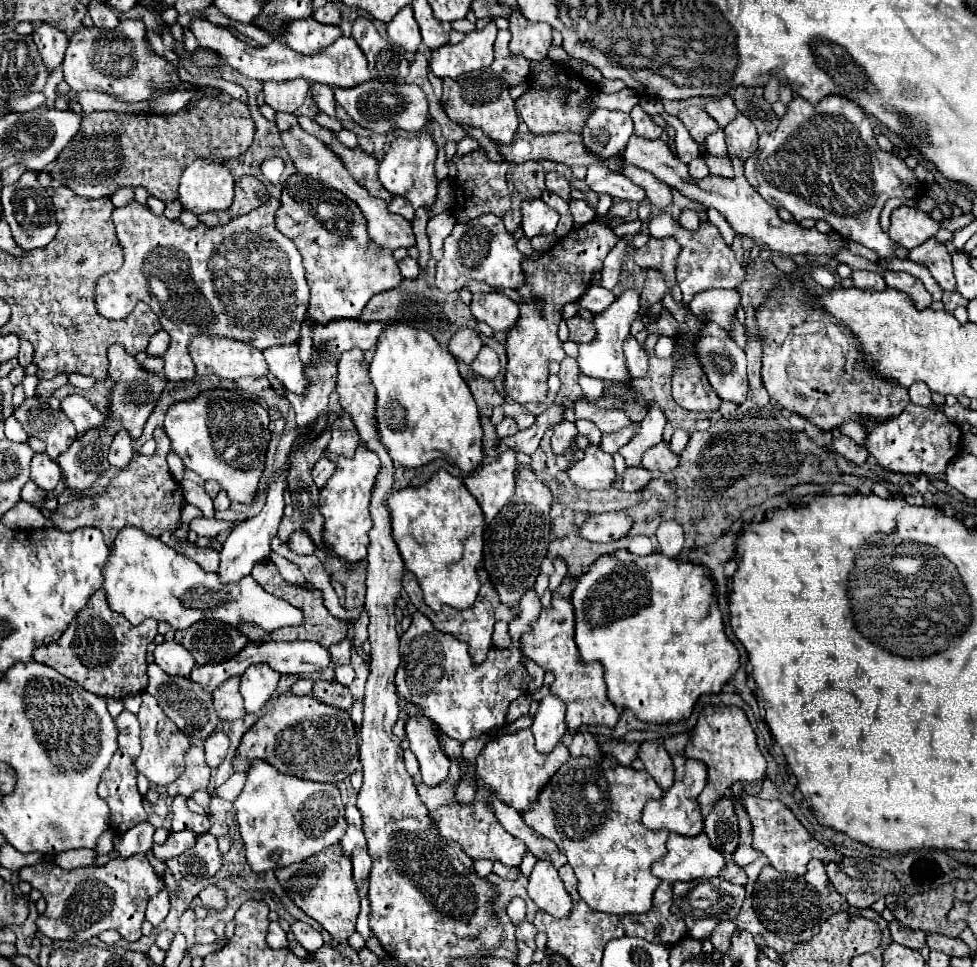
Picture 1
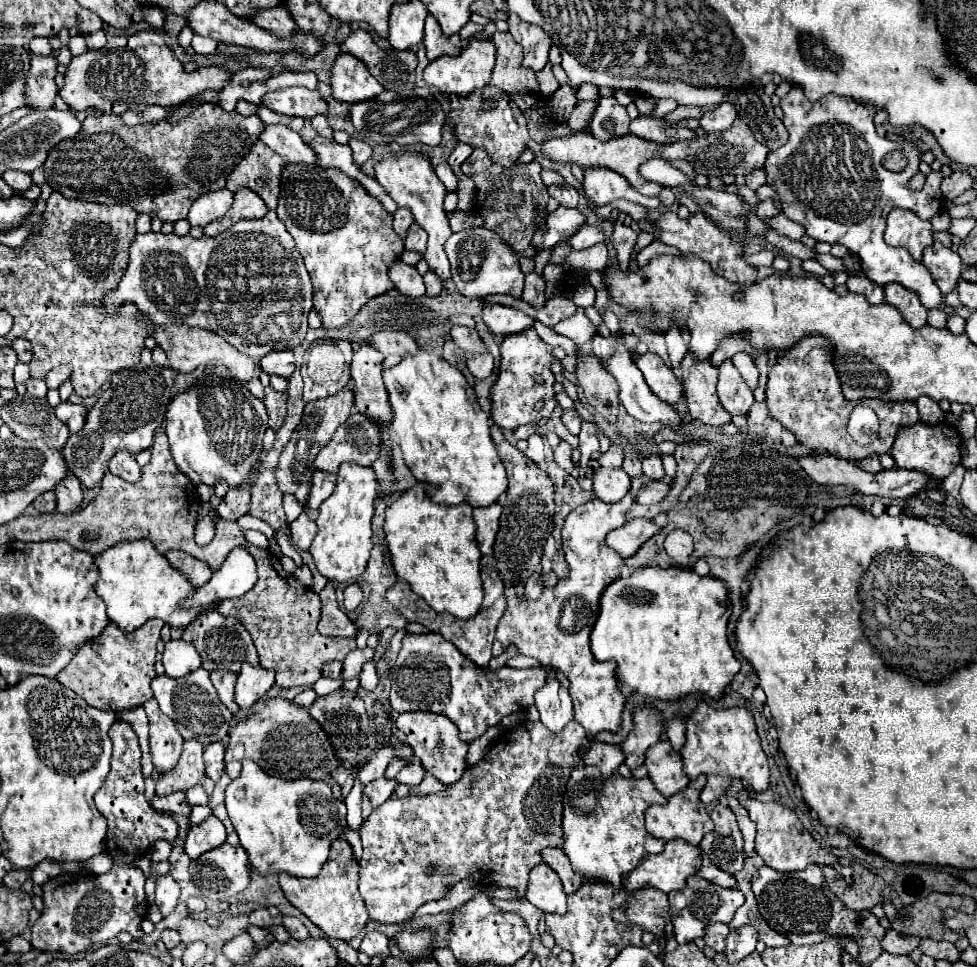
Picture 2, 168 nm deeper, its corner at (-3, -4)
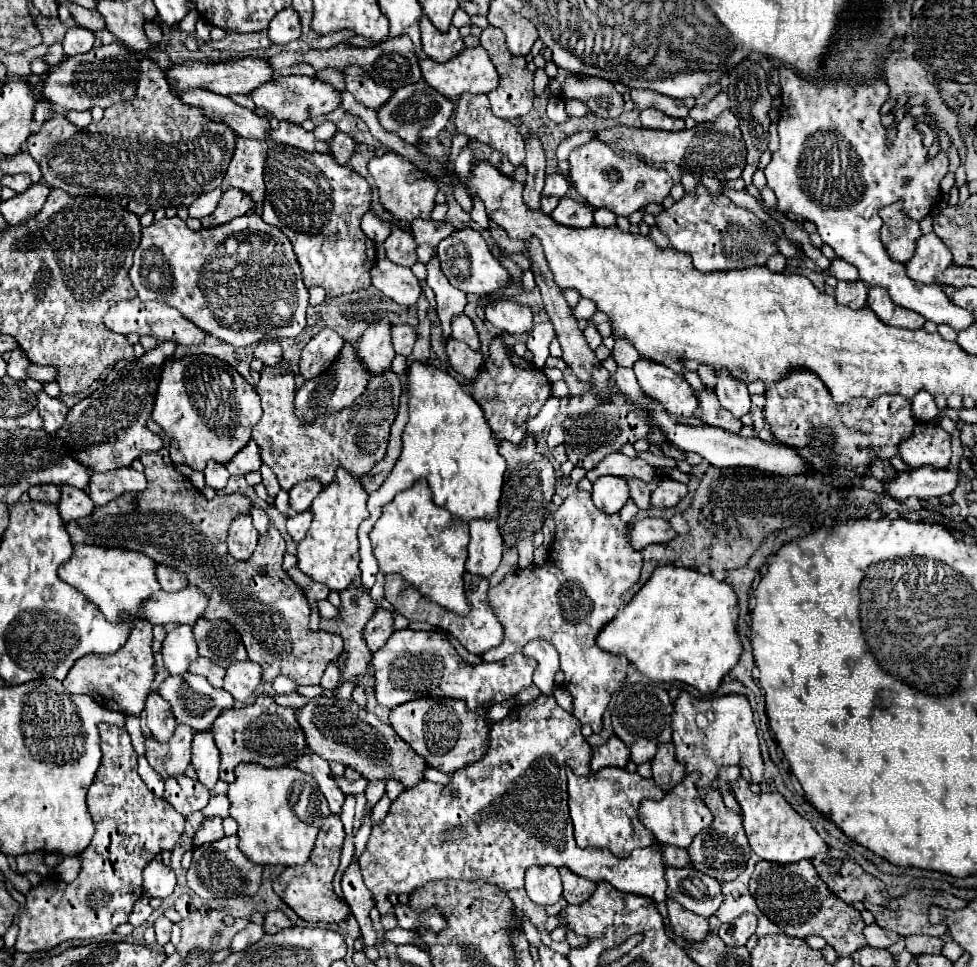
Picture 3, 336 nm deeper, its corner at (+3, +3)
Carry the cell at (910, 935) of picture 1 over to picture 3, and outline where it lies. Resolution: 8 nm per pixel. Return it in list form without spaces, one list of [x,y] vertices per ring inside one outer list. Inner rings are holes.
[[[870,924],[864,928],[864,938],[866,938],[868,946],[872,946],[872,948],[888,948],[898,940],[898,934],[888,932],[876,924]]]

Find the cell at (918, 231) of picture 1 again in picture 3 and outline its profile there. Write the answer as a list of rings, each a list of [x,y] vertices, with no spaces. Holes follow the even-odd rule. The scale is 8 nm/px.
[[[894,202],[880,210],[880,218],[884,220],[880,230],[880,240],[894,262],[906,264],[914,254],[914,244],[922,236],[918,222],[902,216],[902,204]]]

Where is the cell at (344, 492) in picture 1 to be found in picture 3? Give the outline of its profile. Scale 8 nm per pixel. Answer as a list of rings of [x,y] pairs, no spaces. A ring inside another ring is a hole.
[[[338,470],[332,484],[322,488],[322,492],[312,502],[310,510],[314,514],[314,520],[306,538],[298,544],[296,566],[314,582],[326,584],[328,590],[342,592],[352,584],[354,578],[360,576],[358,526],[362,524],[362,520],[370,516],[366,508],[366,500],[368,500],[368,494],[360,486],[360,482],[354,480],[346,470]]]

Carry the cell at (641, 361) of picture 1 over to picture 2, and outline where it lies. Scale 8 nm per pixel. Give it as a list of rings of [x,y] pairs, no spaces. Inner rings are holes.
[[[636,353],[634,361],[656,397],[660,397],[666,403],[676,403],[682,397],[682,387],[680,387],[678,377],[672,373],[672,369],[666,367],[666,363],[658,355],[654,353],[638,355]]]

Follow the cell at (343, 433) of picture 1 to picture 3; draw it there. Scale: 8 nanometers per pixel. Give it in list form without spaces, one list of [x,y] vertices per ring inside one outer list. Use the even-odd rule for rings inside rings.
[[[286,360],[276,366],[264,366],[254,388],[262,400],[264,414],[254,426],[252,440],[260,446],[262,462],[276,472],[282,490],[290,490],[298,482],[310,478],[328,486],[338,468],[348,470],[354,478],[362,478],[376,462],[384,460],[390,426],[396,420],[402,396],[402,380],[392,368],[372,376],[366,392],[356,398],[354,406],[332,416],[318,416],[314,422],[304,422],[294,412],[296,384],[294,372]]]

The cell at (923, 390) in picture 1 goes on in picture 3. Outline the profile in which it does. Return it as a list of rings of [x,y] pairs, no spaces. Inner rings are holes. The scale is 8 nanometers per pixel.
[[[918,392],[918,394],[912,398],[912,412],[914,412],[914,418],[916,418],[918,422],[928,422],[928,420],[936,418],[938,408],[936,408],[934,396],[930,396],[928,392]]]

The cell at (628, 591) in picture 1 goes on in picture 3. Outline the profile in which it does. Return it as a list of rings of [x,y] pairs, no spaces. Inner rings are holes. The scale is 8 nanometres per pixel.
[[[660,566],[654,570],[652,578],[644,584],[644,588],[640,588],[640,592],[632,598],[630,604],[626,604],[620,614],[610,622],[606,624],[606,630],[602,630],[598,634],[598,646],[606,652],[612,652],[612,654],[624,654],[642,674],[646,674],[650,680],[654,682],[670,682],[670,680],[680,680],[680,682],[686,682],[690,686],[694,686],[696,690],[700,692],[706,692],[706,694],[712,694],[718,690],[722,678],[736,666],[740,654],[742,654],[742,642],[738,638],[738,632],[736,632],[736,626],[738,626],[738,596],[736,592],[730,588],[730,584],[726,582],[718,582],[712,574],[702,574],[698,570],[690,570],[690,568],[678,568],[678,566]]]

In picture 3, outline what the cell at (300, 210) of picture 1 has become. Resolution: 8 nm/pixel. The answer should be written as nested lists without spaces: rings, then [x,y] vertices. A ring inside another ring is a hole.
[[[274,144],[268,148],[264,162],[264,184],[266,196],[262,204],[262,220],[274,224],[288,236],[306,286],[330,288],[328,298],[370,286],[370,268],[374,260],[368,252],[374,252],[374,244],[360,230],[360,218],[370,210],[370,186],[366,178],[362,178],[350,166],[336,164],[330,154],[310,154],[284,144]]]

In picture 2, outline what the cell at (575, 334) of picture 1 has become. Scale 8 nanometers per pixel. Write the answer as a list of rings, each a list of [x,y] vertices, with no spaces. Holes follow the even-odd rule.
[[[594,335],[592,337],[592,347],[594,347],[594,355],[596,357],[604,357],[604,355],[613,355],[614,338],[602,337],[602,335]]]

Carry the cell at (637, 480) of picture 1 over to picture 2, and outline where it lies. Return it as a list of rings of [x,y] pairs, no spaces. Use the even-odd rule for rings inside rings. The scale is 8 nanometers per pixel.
[[[646,481],[640,487],[636,501],[642,505],[652,505],[652,503],[662,501],[668,495],[668,491],[670,491],[670,485],[664,481]]]

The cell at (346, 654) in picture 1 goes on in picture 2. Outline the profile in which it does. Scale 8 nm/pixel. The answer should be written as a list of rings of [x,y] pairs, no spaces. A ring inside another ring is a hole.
[[[354,649],[354,651],[350,651],[348,655],[346,655],[346,659],[342,661],[342,665],[344,665],[344,669],[342,669],[342,677],[344,679],[354,679],[354,677],[358,677],[360,675],[360,671],[362,671],[362,665],[368,661],[368,659],[372,659],[374,657],[374,649]]]

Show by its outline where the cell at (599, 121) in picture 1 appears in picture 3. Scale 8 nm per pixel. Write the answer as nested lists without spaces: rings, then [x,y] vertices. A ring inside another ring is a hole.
[[[570,74],[562,86],[562,98],[568,100],[580,100],[584,102],[596,116],[600,118],[616,118],[622,114],[624,110],[624,98],[622,94],[616,92],[614,84],[602,78],[594,78],[594,76],[578,76],[578,74]]]

